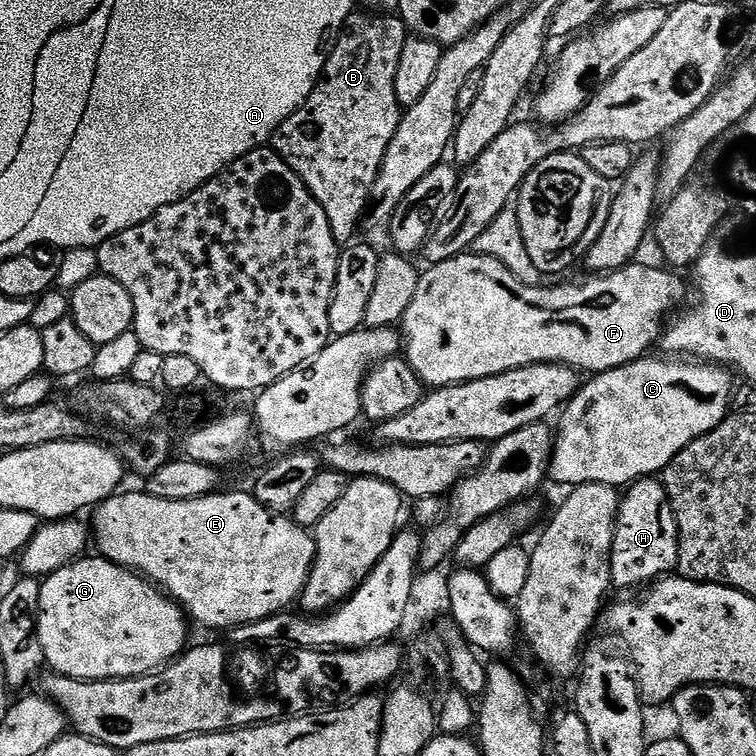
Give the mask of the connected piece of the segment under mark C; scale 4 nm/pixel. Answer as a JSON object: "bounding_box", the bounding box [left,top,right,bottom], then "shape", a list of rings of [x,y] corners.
{"bounding_box":[548,358,734,490],"shape":[[[641,358],[630,362],[621,368],[615,368],[609,372],[597,372],[591,377],[592,380],[583,385],[580,391],[564,405],[559,413],[560,425],[554,428],[554,443],[552,446],[552,458],[548,462],[548,476],[556,479],[560,484],[568,484],[567,486],[575,486],[578,484],[608,484],[617,490],[623,489],[625,486],[633,484],[635,480],[643,480],[645,478],[655,477],[657,474],[663,473],[668,467],[668,463],[678,455],[686,446],[690,446],[692,440],[702,438],[710,430],[714,430],[724,421],[724,417],[729,415],[730,401],[734,396],[733,377],[730,375],[729,369],[723,366],[717,366],[711,362],[681,362],[676,358],[660,358],[664,360],[652,360],[653,358]]]}

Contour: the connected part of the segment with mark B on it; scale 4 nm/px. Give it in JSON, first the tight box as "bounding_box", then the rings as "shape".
{"bounding_box":[270,10,409,246],"shape":[[[360,10],[349,16],[328,53],[328,61],[316,89],[294,115],[278,126],[270,141],[272,151],[287,162],[298,178],[302,178],[318,206],[326,210],[330,230],[336,243],[341,246],[347,245],[355,237],[352,235],[360,219],[366,216],[378,170],[400,125],[402,109],[394,94],[394,74],[398,74],[398,58],[402,58],[402,46],[409,36],[399,15],[369,14]]]}

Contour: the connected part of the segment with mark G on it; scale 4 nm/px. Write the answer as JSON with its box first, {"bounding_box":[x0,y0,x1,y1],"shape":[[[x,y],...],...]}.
{"bounding_box":[36,554,189,680],"shape":[[[88,554],[83,558],[73,560],[65,568],[60,568],[52,575],[43,577],[40,585],[40,618],[36,622],[36,635],[38,643],[44,651],[44,663],[53,673],[69,676],[75,680],[125,680],[135,676],[146,676],[163,668],[165,664],[172,663],[177,656],[185,651],[186,645],[189,643],[189,641],[187,642],[187,623],[189,624],[189,621],[186,619],[184,609],[151,580],[133,572],[131,568],[124,568],[120,564],[110,562],[99,554]]]}

